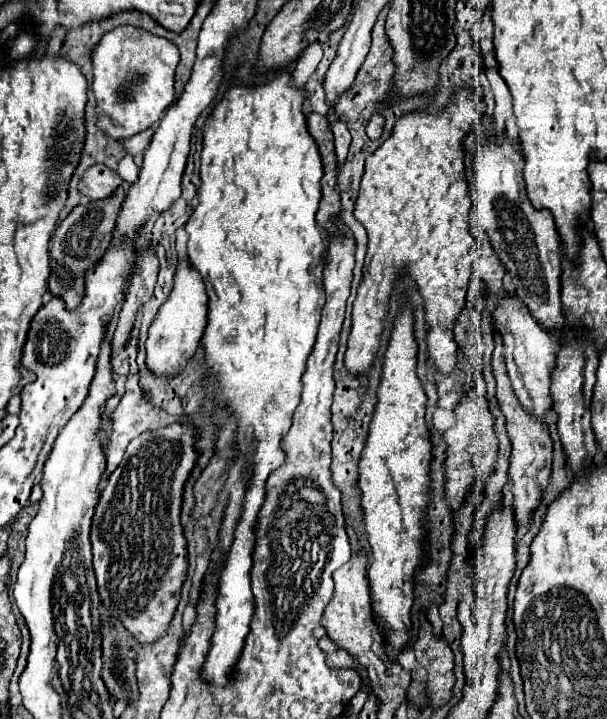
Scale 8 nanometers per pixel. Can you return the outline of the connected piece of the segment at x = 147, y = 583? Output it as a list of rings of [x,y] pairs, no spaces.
[[[172,423],[164,429],[148,431],[136,437],[116,467],[108,477],[106,487],[100,493],[96,513],[92,517],[92,551],[94,551],[94,573],[98,581],[98,593],[104,607],[112,617],[116,617],[140,643],[152,643],[162,635],[176,611],[180,599],[180,587],[186,577],[186,539],[180,525],[180,505],[184,483],[196,463],[194,433],[186,423]]]

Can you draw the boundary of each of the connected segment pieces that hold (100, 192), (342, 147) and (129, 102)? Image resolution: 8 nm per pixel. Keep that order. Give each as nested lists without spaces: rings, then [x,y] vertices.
[[[92,165],[80,177],[78,191],[80,191],[80,195],[84,195],[84,197],[88,197],[92,201],[94,199],[106,199],[122,183],[124,181],[120,179],[120,175],[116,171],[104,167],[104,165]]]
[[[336,121],[332,125],[332,133],[334,133],[334,145],[336,145],[336,159],[338,159],[338,165],[342,167],[346,163],[346,153],[350,147],[350,131],[342,121]]]
[[[124,25],[106,33],[90,53],[96,97],[96,127],[112,139],[128,139],[154,125],[174,101],[174,71],[180,59],[178,47],[164,37],[140,27]]]

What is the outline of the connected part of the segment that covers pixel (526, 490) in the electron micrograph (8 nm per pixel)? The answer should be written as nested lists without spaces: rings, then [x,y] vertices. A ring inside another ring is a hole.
[[[494,327],[494,353],[492,353],[492,371],[496,377],[496,397],[498,397],[498,405],[500,411],[506,417],[506,429],[510,435],[510,443],[512,443],[512,455],[510,455],[510,477],[512,477],[512,495],[514,495],[514,511],[516,511],[516,523],[520,529],[520,535],[526,531],[526,525],[530,523],[530,515],[534,511],[534,507],[540,501],[540,493],[544,491],[544,487],[548,485],[548,477],[550,477],[550,465],[552,465],[552,439],[548,433],[548,427],[536,417],[532,415],[528,409],[520,407],[518,397],[512,391],[512,383],[508,379],[508,371],[506,371],[506,363],[504,363],[504,345],[502,345],[502,335],[500,331]]]

